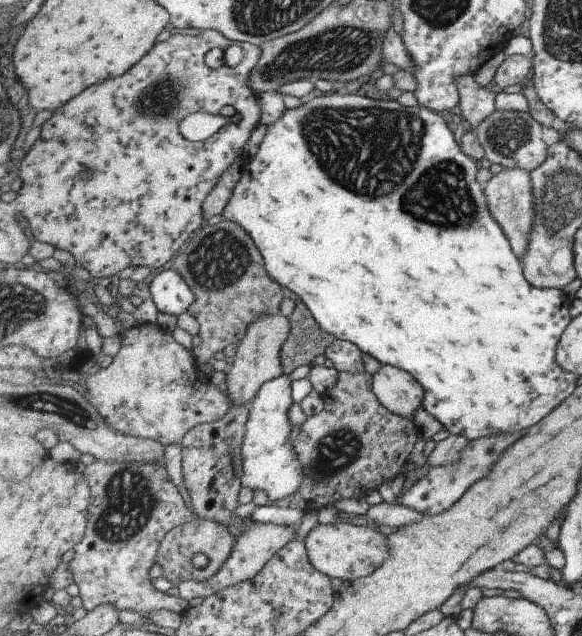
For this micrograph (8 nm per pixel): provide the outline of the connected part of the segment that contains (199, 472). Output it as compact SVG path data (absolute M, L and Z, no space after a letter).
M233 404L230 411L218 421L195 425L187 439L183 439L183 485L192 512L198 518L210 520L224 527L235 537L247 531L249 522L236 514L240 507L244 469L242 446L246 437L246 426L250 419L247 404Z

